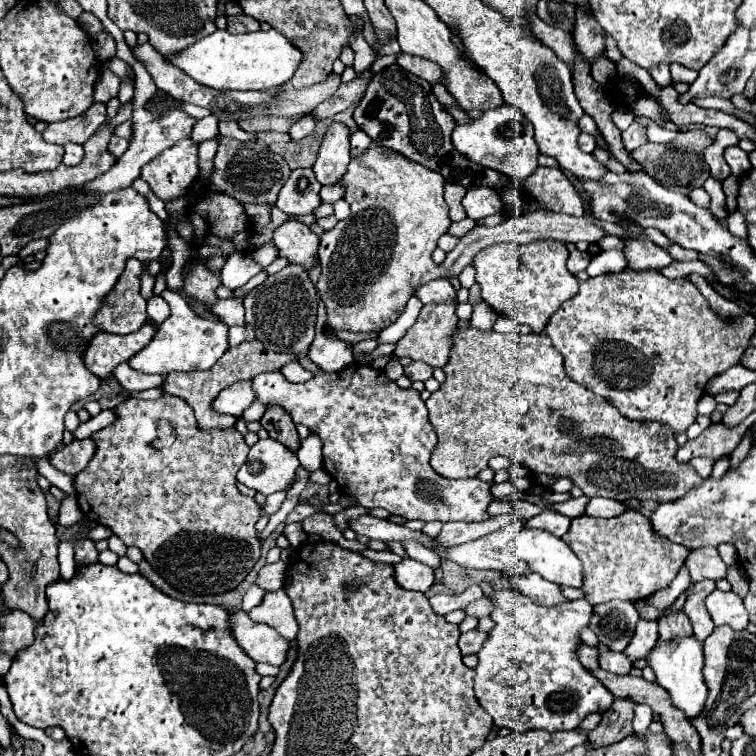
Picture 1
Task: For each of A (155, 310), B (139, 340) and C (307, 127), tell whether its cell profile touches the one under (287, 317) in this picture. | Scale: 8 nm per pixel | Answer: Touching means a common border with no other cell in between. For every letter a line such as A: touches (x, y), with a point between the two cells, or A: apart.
A: apart
B: apart
C: apart

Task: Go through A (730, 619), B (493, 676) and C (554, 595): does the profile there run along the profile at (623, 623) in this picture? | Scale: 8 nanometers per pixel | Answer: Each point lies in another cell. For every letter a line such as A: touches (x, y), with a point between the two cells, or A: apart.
A: apart
B: touches (590, 617)
C: apart

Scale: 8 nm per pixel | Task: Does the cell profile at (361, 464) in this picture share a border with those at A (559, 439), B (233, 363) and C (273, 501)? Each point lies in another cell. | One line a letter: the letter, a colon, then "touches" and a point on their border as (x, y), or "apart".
A: touches (435, 447)
B: touches (265, 372)
C: apart

